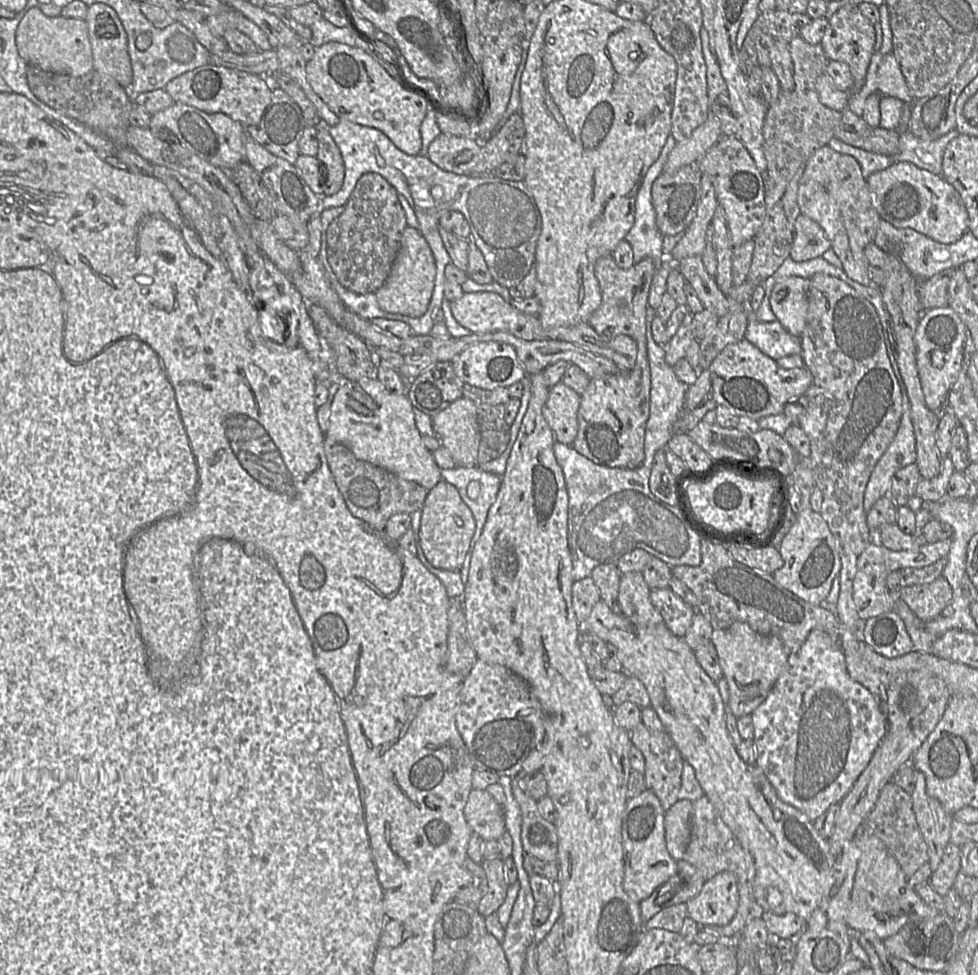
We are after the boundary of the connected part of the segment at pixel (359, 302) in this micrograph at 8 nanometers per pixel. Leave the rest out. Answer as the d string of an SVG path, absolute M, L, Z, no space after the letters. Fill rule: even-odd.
M339 120L338 124L328 128L328 132L341 152L345 177L336 194L321 196L322 210L345 206L359 178L365 173L377 173L397 191L408 226L416 228L425 237L436 264L432 298L427 312L418 318L384 311L374 293L357 294L345 288L330 268L324 267L331 286L347 309L369 321L373 318L401 321L410 326L414 335L428 335L436 324L442 322L446 282L444 270L451 259L443 244L438 222L448 211L463 214L471 230L469 242L473 242L482 252L493 281L506 288L515 287L534 268L542 218L533 195L523 181L505 180L492 175L459 175L442 170L425 155L408 155L399 150L381 131L350 121Z

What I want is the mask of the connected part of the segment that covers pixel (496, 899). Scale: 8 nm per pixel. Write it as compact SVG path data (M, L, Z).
M501 857L484 859L481 863L488 882L487 893L481 899L477 912L481 916L496 913L505 900L508 884L504 877L504 860Z

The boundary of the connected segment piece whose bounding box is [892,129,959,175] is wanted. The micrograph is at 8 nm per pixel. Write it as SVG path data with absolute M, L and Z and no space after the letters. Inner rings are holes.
M955 129L942 137L925 141L909 130L903 131L899 134L899 147L892 156L892 162L909 162L918 168L941 175L945 148L958 134L959 132Z

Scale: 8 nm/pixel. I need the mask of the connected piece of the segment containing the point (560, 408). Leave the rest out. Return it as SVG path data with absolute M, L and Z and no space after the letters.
M559 382L549 388L542 414L552 430L555 441L571 445L578 431L578 409L581 396Z

